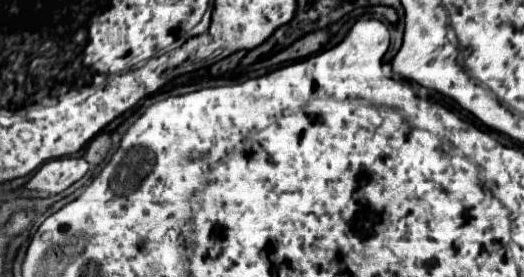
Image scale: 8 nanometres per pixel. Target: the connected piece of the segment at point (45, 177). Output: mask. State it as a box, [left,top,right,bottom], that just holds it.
[28,156,88,194]

